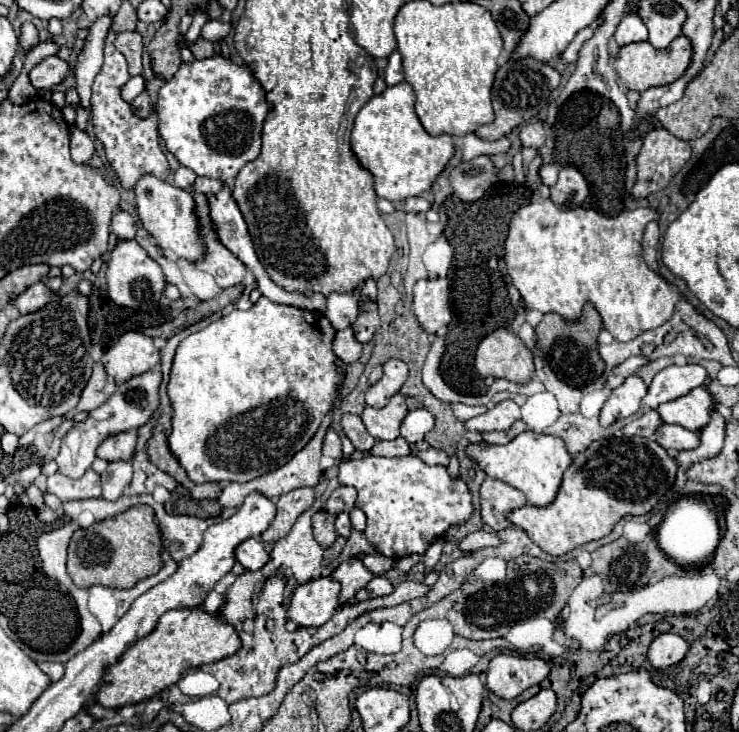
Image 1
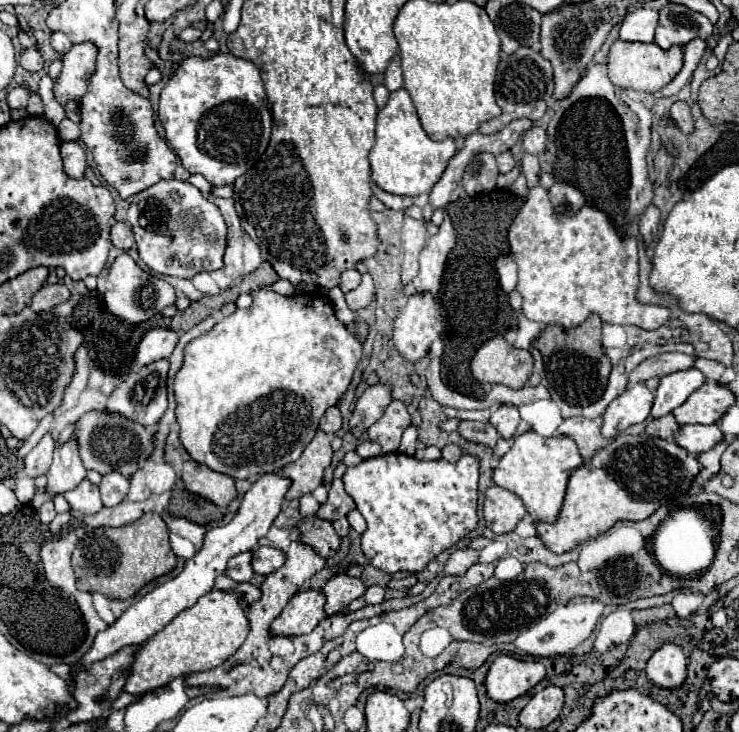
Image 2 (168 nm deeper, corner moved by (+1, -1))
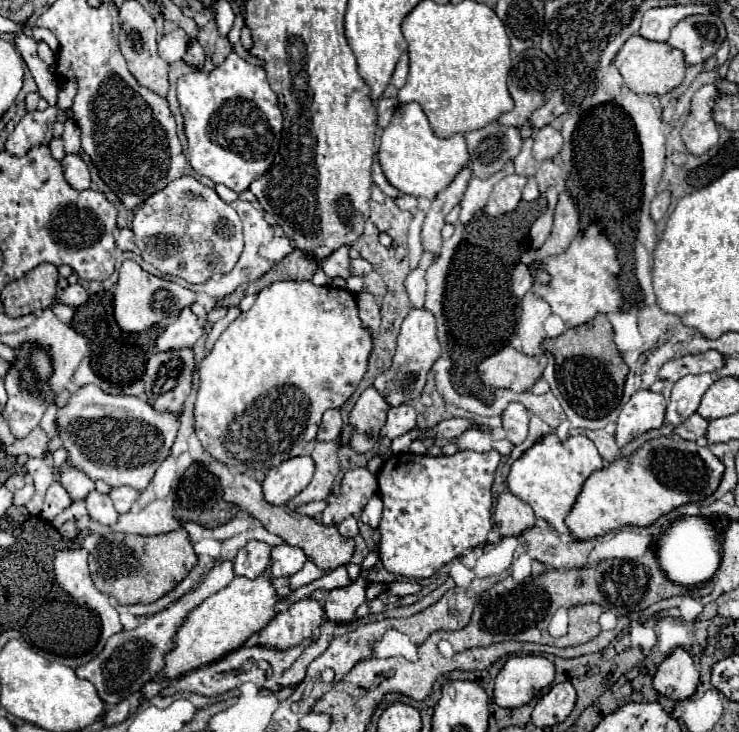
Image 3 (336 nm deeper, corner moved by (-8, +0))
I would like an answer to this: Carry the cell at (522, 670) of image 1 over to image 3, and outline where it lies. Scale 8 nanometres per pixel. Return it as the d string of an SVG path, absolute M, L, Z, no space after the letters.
M514 655L500 669L494 701L500 707L526 705L540 689L554 681L554 665L540 655Z

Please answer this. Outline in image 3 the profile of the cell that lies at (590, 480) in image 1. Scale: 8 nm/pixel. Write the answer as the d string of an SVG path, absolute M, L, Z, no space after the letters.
M678 437L650 439L632 455L618 457L608 467L594 471L586 479L570 515L566 517L566 527L580 541L606 535L622 525L648 527L660 515L666 515L684 503L702 501L712 495L722 473L722 461L704 445Z

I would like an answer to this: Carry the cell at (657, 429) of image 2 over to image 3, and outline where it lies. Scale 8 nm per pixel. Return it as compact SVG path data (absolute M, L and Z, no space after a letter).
M694 413L694 415L690 415L688 419L684 419L680 425L674 427L674 435L678 435L680 439L694 441L694 443L704 443L706 425L708 425L708 421Z

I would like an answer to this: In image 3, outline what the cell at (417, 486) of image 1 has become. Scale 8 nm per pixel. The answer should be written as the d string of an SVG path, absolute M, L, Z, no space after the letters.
M458 451L454 455L414 455L402 453L392 455L384 461L378 471L378 495L384 503L382 521L378 525L380 531L380 561L388 573L422 579L434 575L442 565L460 557L464 551L482 547L486 543L486 535L492 529L490 509L492 509L492 481L494 471L500 463L498 451Z

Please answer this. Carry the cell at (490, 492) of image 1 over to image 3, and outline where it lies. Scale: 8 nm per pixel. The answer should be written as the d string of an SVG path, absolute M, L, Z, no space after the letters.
M510 491L500 493L494 507L494 523L500 535L520 535L534 527L536 515L528 503L512 495Z

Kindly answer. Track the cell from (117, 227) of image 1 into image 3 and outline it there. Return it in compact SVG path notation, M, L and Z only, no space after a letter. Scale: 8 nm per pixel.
M120 229L118 237L116 237L116 245L122 251L136 251L136 243L134 243L134 233L132 229Z

